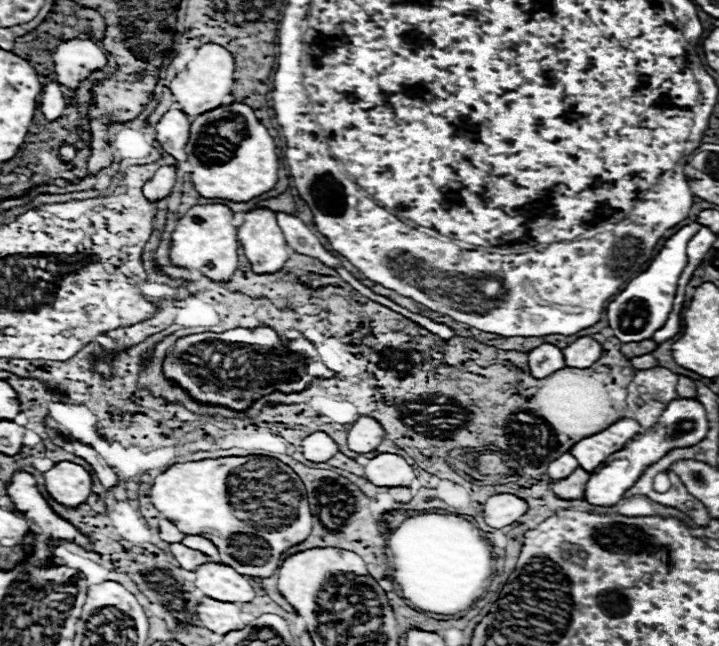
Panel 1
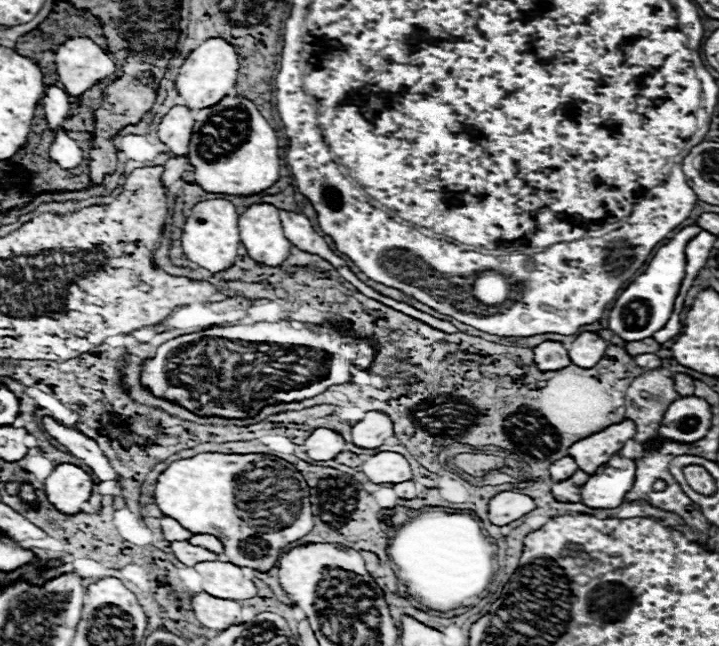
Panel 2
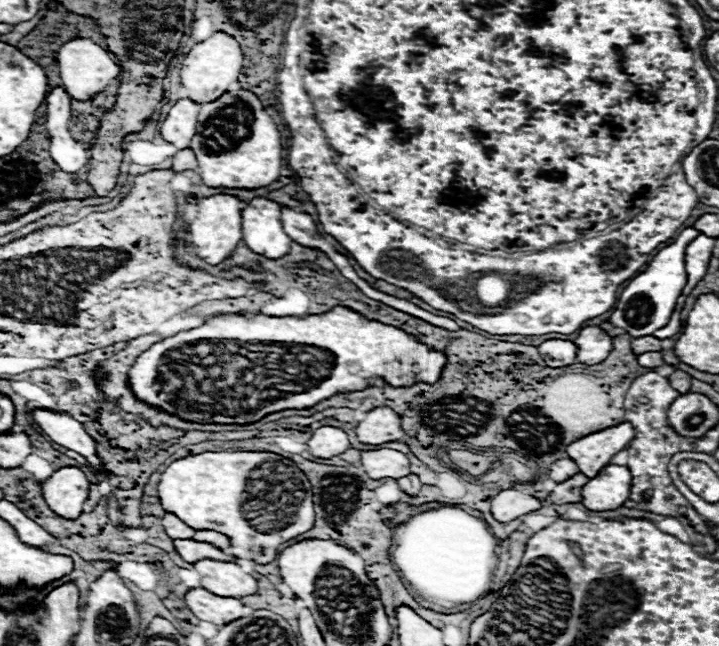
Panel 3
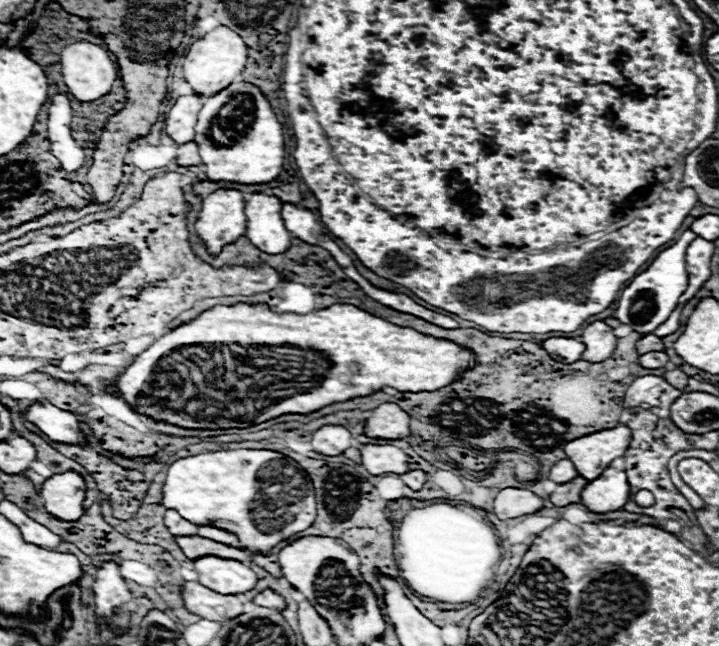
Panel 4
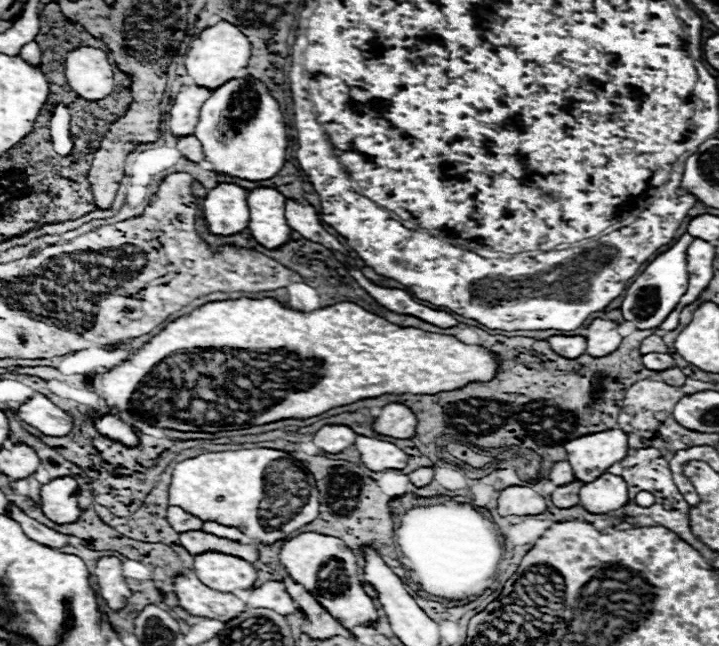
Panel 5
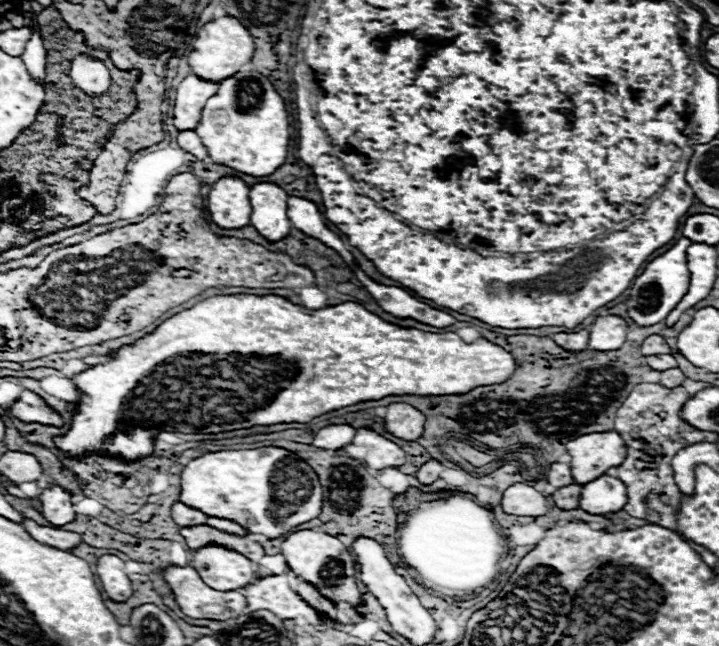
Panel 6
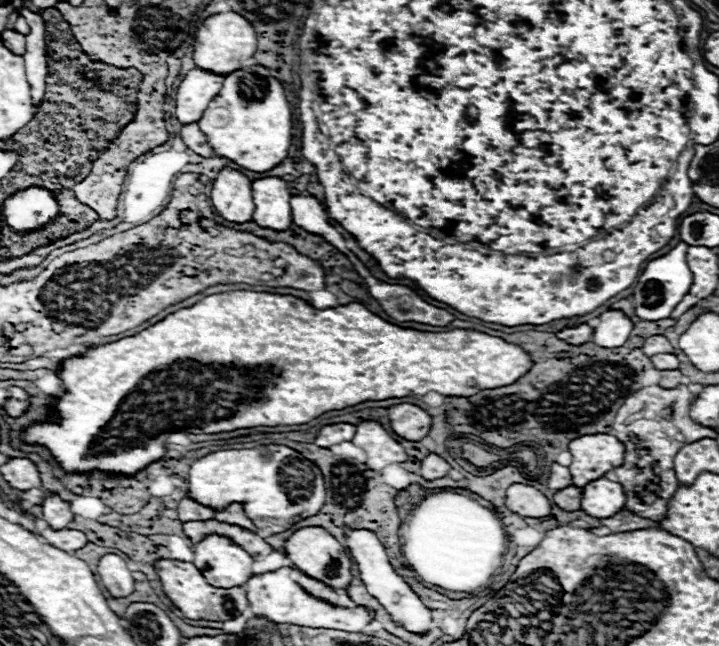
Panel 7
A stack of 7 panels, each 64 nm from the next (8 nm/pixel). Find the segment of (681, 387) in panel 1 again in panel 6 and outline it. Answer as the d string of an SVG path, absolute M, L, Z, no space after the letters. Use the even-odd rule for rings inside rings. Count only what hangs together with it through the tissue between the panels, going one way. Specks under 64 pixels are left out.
M670 368L670 370L664 370L664 372L660 372L662 374L662 380L660 380L660 384L664 384L664 386L668 386L668 388L672 388L672 386L680 386L682 382L684 382L684 374L682 374L682 370L678 370L678 368Z

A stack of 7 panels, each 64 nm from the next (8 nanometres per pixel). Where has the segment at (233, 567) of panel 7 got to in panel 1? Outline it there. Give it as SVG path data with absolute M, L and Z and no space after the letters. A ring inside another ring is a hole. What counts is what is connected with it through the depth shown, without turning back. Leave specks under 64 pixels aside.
M212 562L198 566L196 588L200 588L204 596L216 598L220 602L246 604L254 598L254 588L250 586L250 580L246 576L238 574L230 566Z

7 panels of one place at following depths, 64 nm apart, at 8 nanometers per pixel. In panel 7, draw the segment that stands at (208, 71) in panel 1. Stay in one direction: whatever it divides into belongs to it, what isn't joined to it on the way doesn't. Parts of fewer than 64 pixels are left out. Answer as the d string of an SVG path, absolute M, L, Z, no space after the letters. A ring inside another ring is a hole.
M236 12L226 14L214 14L202 22L202 26L196 32L194 40L194 66L200 70L212 70L214 74L232 74L234 70L240 70L244 60L254 56L256 52L256 32L248 20L244 20Z

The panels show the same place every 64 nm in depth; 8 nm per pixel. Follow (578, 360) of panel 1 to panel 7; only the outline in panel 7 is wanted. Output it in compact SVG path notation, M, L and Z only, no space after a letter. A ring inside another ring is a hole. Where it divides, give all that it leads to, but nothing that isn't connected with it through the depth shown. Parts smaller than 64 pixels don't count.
M608 310L598 316L592 342L602 348L618 348L628 340L632 328L634 324L628 316L624 316L620 310Z

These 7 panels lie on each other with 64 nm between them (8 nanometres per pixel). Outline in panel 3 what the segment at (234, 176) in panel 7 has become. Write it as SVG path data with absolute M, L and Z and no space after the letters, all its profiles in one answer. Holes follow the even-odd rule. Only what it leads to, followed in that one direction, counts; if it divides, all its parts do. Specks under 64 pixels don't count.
M218 194L218 196L210 196L210 198L200 200L198 202L198 216L188 226L192 254L202 258L206 264L218 266L220 262L230 258L230 254L236 250L238 242L242 240L240 226L242 226L242 202L236 196Z

